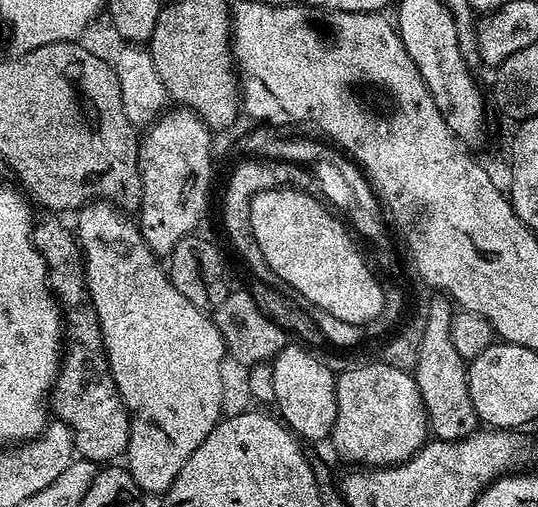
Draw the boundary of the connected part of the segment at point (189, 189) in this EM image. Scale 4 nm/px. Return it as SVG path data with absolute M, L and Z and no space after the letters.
M166 110L144 128L137 148L141 170L139 226L143 241L158 257L167 257L183 237L194 234L209 203L209 182L213 179L211 129L194 111Z

